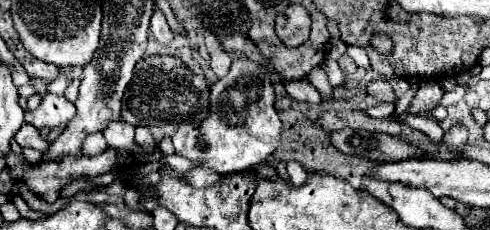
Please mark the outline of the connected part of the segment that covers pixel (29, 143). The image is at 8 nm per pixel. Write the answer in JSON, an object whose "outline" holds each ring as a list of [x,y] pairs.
{"outline":[[[24,122],[24,126],[16,132],[16,142],[22,146],[22,148],[34,148],[34,150],[38,150],[38,152],[44,152],[46,148],[48,148],[48,142],[40,136],[40,132],[32,126],[32,124],[28,124],[28,122]]]}

